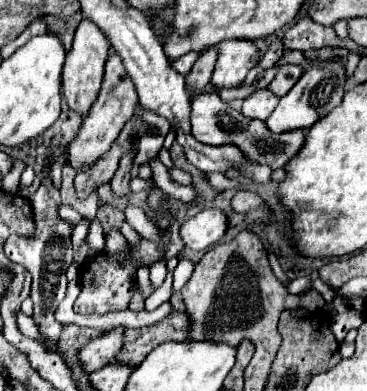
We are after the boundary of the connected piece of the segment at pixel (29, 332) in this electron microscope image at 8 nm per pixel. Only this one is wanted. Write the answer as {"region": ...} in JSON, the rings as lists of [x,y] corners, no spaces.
{"region":[[[18,312],[18,328],[20,328],[20,332],[22,332],[24,336],[34,338],[34,340],[36,340],[36,342],[40,342],[42,346],[46,346],[46,340],[40,336],[40,332],[38,332],[38,328],[36,328],[34,320],[32,320],[32,318],[28,318],[28,316],[26,316],[26,314],[22,314],[22,312]]]}

